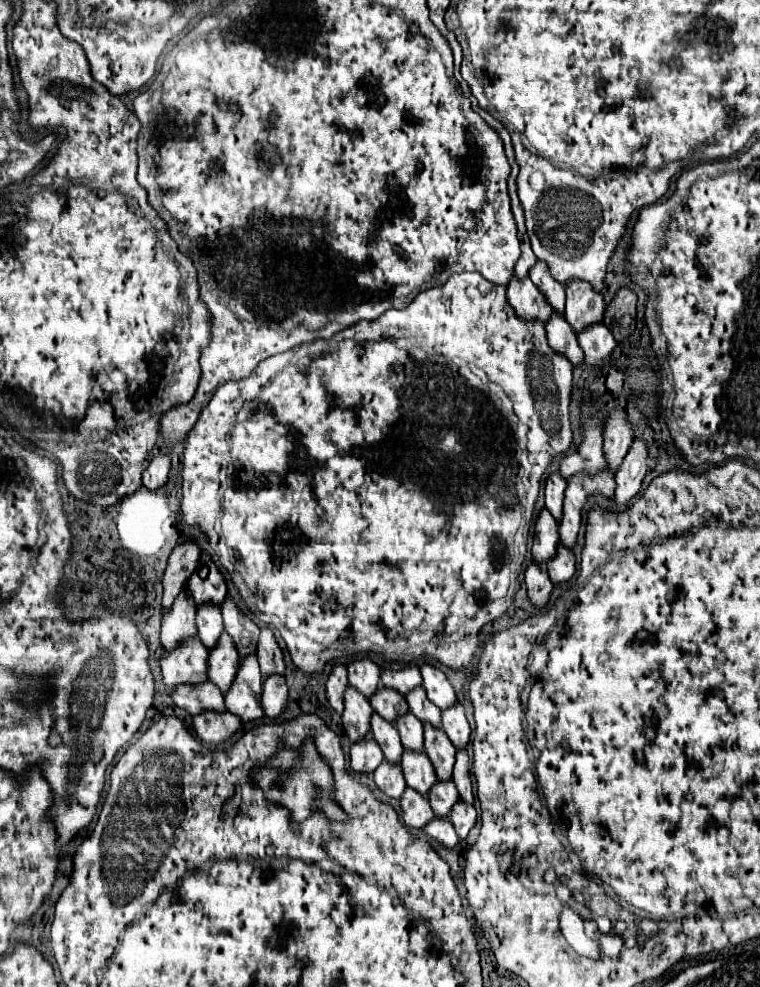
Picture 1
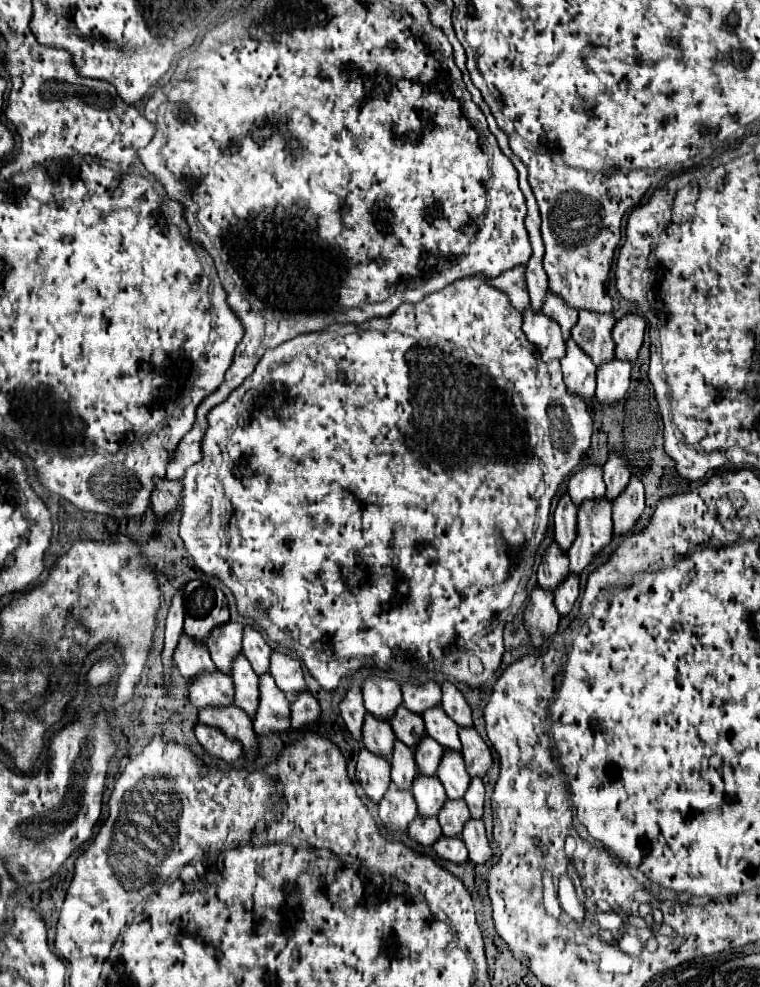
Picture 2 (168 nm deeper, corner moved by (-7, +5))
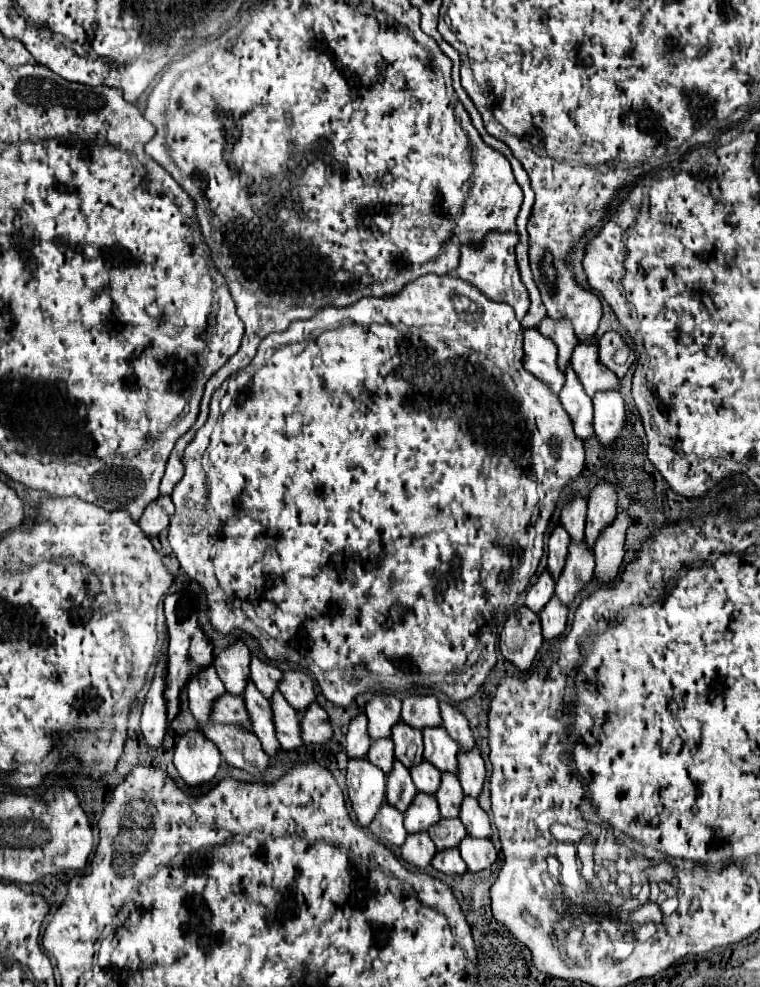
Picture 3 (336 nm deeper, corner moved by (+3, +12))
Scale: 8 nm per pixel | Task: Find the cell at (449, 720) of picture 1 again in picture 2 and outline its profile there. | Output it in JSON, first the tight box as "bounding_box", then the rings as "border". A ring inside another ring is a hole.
{"bounding_box":[460,727,492,777],"border":[[[474,727],[460,729],[460,741],[462,741],[464,763],[470,777],[484,777],[492,765],[492,755],[488,745],[484,743],[484,739],[478,735]]]}

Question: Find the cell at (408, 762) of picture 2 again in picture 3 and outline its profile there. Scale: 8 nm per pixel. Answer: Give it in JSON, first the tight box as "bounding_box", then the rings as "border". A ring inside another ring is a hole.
{"bounding_box":[386,760,416,814],"border":[[[396,760],[394,770],[388,774],[386,780],[386,802],[404,814],[406,808],[412,804],[414,796],[416,796],[416,788],[410,778],[410,770]]]}

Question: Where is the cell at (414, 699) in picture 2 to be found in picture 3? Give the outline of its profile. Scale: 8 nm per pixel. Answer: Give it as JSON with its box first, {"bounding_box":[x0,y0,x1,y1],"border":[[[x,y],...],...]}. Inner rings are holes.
{"bounding_box":[402,696,442,730],"border":[[[408,696],[402,704],[402,722],[416,730],[436,728],[442,724],[440,708],[434,696]]]}

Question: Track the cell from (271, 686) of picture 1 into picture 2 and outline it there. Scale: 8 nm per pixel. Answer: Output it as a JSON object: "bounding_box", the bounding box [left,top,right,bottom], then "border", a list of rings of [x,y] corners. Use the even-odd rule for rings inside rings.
{"bounding_box":[290,691,320,729],"border":[[[300,691],[294,695],[294,701],[290,703],[290,723],[294,729],[302,729],[312,721],[318,721],[320,717],[320,705],[318,701],[308,693]]]}

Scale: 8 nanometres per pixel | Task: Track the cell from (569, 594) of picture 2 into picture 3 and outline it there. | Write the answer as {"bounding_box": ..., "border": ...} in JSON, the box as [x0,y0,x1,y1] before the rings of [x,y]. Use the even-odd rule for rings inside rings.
{"bounding_box":[540,596,568,640],"border":[[[554,596],[550,604],[540,612],[540,624],[542,624],[542,636],[544,640],[554,640],[566,630],[566,614],[568,610],[562,606],[562,602]]]}

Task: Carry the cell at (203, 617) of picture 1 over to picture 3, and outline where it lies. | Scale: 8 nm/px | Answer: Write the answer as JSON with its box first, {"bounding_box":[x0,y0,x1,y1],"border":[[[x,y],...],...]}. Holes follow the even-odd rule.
{"bounding_box":[212,640,250,696],"border":[[[236,640],[232,646],[220,650],[212,662],[226,690],[234,696],[242,696],[246,680],[250,680],[250,650],[244,640]]]}

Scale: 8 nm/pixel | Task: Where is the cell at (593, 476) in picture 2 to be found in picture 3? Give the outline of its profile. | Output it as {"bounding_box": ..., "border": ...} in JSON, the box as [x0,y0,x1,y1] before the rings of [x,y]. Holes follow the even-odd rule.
{"bounding_box":[560,496,586,542],"border":[[[574,496],[568,502],[568,506],[562,510],[560,522],[570,534],[570,540],[580,542],[584,538],[584,524],[586,524],[586,498]]]}

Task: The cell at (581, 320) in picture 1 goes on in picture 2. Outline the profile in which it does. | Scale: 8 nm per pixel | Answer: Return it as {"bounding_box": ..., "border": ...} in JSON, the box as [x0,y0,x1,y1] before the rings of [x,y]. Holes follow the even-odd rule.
{"bounding_box":[572,311,616,365],"border":[[[580,311],[578,323],[572,329],[572,339],[592,357],[596,365],[614,357],[614,341],[612,341],[612,327],[616,317],[596,315],[596,311]]]}

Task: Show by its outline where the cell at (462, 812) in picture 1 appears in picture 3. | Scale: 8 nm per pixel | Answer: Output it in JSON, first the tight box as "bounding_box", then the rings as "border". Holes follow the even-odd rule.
{"bounding_box":[458,836,498,872],"border":[[[466,836],[458,850],[462,854],[462,860],[468,866],[468,872],[480,872],[480,870],[488,868],[498,856],[498,852],[490,840],[472,838],[472,836]]]}

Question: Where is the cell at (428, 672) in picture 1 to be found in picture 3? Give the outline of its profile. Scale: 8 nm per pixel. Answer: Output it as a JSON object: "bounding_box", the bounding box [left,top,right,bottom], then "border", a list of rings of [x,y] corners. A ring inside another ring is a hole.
{"bounding_box":[440,702,476,752],"border":[[[440,702],[440,710],[442,710],[442,726],[448,732],[448,736],[458,742],[462,752],[470,752],[476,746],[476,742],[464,714],[446,702]]]}

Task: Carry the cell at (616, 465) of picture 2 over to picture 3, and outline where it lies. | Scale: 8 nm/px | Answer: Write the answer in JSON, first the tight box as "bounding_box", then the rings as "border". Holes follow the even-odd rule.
{"bounding_box":[586,482,616,550],"border":[[[600,482],[588,498],[588,520],[586,520],[586,546],[592,550],[600,532],[608,528],[616,518],[616,488],[608,482]]]}

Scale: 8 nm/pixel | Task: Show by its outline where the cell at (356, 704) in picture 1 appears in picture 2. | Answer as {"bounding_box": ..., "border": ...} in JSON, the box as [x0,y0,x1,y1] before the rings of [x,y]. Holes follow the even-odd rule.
{"bounding_box":[362,713,396,757],"border":[[[366,713],[362,727],[362,743],[368,751],[388,757],[392,753],[394,739],[396,735],[390,723],[384,723],[384,719],[376,719],[372,713]]]}

